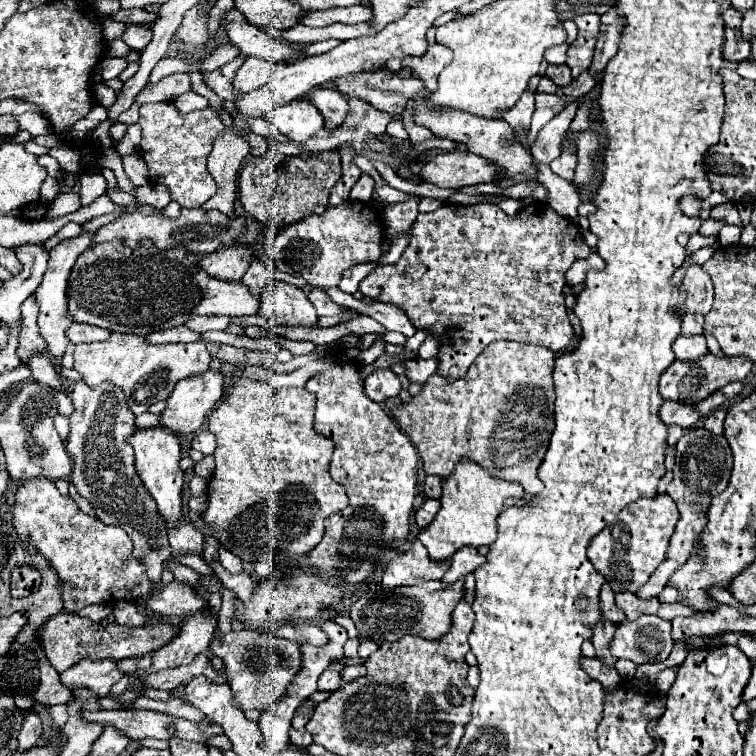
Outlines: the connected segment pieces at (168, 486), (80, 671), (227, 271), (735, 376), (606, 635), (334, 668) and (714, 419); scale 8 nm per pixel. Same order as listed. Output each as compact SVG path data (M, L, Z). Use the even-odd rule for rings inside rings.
M161 424L153 426L153 428L137 428L129 440L127 440L133 450L135 450L135 468L139 472L139 478L143 480L145 488L151 492L151 496L157 502L159 514L167 520L179 520L181 518L181 492L183 492L183 472L179 470L179 460L181 460L181 444L179 444L179 436L167 428L163 428Z
M81 660L61 674L61 680L67 688L83 686L93 690L99 698L105 698L113 684L123 678L123 672L117 668L117 660Z
M231 246L205 254L201 258L201 268L219 280L241 280L251 262L253 250L249 246Z
M705 354L703 356L703 364L695 362L695 360L675 360L659 378L659 394L665 400L677 400L683 404L697 404L703 398L707 398L709 394L713 394L715 390L719 390L721 386L729 384L729 382L737 382L743 380L749 370L751 370L751 360L747 356L715 356L715 354Z
M600 621L594 628L593 637L591 642L595 646L595 652L597 652L597 658L607 664L607 666L613 666L615 664L615 658L611 656L609 646L613 642L616 625L609 621Z
M331 662L329 668L319 676L317 690L319 690L319 692L335 692L335 690L341 686L339 672L341 672L343 668L345 668L343 664L335 664L335 662Z
M719 408L719 410L715 410L711 416L707 416L705 418L705 424L703 424L703 428L705 430L709 430L711 434L723 434L723 420L725 420L725 408Z

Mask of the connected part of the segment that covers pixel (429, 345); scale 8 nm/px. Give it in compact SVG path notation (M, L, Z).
M429 334L427 338L425 338L425 342L419 346L419 356L421 358L431 358L431 356L437 356L437 352L439 352L439 338L435 338L433 334Z

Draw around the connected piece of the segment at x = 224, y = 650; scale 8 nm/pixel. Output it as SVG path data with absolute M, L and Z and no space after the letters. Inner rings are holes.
M241 630L241 632L229 632L227 636L219 638L215 636L211 640L211 654L223 658L225 662L225 672L229 686L233 690L235 702L243 708L257 708L263 710L271 700L283 698L285 688L299 670L299 660L301 660L301 650L299 644L291 644L289 640L283 640L279 636L267 638L265 632L257 630ZM257 668L259 668L259 680L257 680Z

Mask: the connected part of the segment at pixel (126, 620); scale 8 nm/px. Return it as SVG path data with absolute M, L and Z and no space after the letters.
M121 600L113 606L113 616L115 616L115 622L117 624L127 624L127 626L143 626L147 624L147 616L141 614L137 610L137 606L133 602L127 602L127 600Z

